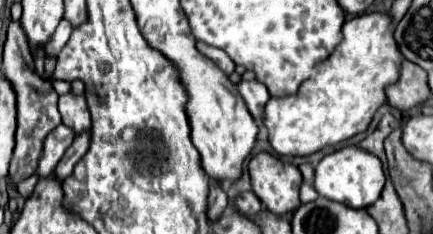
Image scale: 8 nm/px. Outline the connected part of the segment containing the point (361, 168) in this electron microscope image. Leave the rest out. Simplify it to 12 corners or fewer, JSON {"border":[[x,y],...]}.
{"border":[[358,146],[318,162],[314,188],[368,208],[384,188],[382,162]]}

